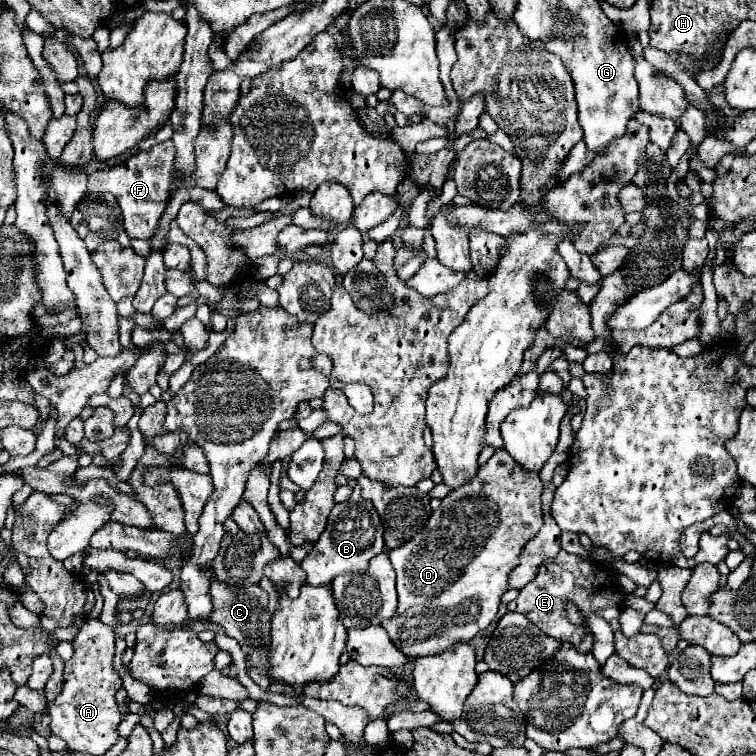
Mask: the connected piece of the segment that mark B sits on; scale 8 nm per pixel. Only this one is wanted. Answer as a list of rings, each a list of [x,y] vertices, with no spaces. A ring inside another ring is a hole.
[[[355,485],[351,499],[337,503],[331,509],[325,531],[315,543],[313,551],[301,561],[301,569],[307,573],[307,585],[329,585],[337,575],[347,571],[365,571],[369,559],[383,551],[383,525],[371,501],[361,497],[361,487]]]

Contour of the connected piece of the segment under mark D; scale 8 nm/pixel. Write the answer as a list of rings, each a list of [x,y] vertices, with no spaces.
[[[497,449],[469,483],[451,491],[441,501],[441,507],[431,513],[431,519],[419,535],[389,551],[389,559],[397,573],[399,605],[397,615],[385,619],[381,627],[389,633],[399,651],[407,657],[437,655],[455,643],[467,643],[493,621],[501,595],[507,591],[507,575],[519,563],[517,555],[543,527],[541,493],[543,485],[539,473],[525,473],[505,449]]]

